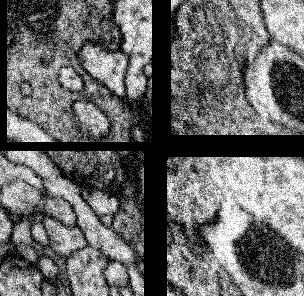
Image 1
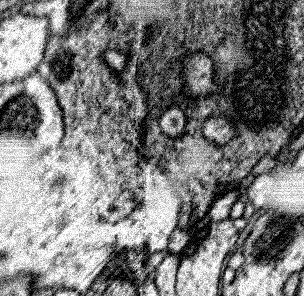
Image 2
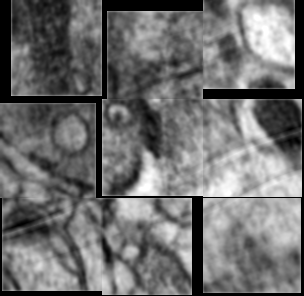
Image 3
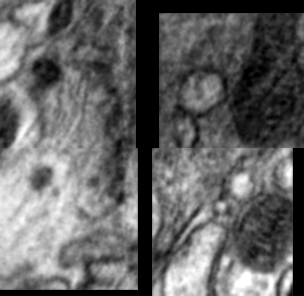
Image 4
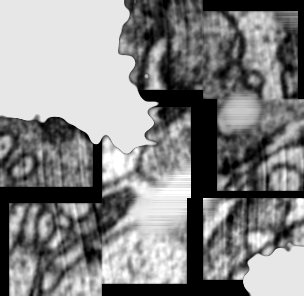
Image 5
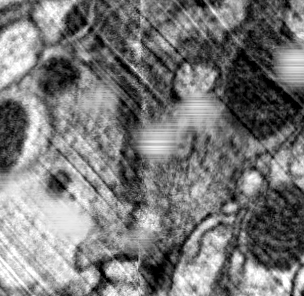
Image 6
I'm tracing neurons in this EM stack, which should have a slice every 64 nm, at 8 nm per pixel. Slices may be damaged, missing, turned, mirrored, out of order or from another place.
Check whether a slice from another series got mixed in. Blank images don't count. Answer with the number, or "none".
none

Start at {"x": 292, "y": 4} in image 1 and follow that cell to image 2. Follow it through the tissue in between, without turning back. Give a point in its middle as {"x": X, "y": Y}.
{"x": 12, "y": 52}

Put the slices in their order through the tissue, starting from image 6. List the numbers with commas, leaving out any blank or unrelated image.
6, 4, 2, 3, 5, 1

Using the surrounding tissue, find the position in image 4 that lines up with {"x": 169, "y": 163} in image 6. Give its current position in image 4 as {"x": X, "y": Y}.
{"x": 157, "y": 157}

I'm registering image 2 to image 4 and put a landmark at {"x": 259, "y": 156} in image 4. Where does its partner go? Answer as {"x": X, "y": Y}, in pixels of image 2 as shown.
{"x": 275, "y": 162}

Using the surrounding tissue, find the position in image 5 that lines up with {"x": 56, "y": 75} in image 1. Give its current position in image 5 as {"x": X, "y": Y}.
{"x": 40, "y": 166}

